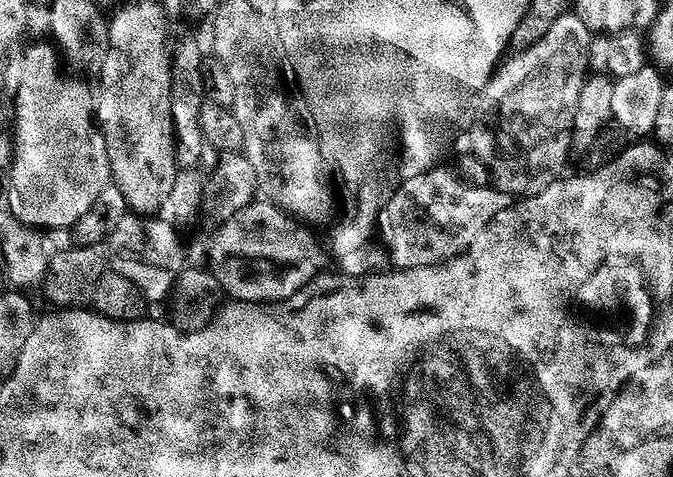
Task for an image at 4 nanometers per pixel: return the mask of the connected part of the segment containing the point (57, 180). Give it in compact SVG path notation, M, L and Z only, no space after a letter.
M51 43L27 45L22 58L22 82L18 82L14 109L14 155L6 173L8 179L8 207L18 222L32 228L71 229L94 206L98 194L109 187L112 180L106 138L94 115L94 92L80 80L67 76L60 69L61 57Z

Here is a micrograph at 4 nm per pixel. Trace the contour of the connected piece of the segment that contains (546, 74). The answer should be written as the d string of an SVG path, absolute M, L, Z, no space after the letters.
M575 11L565 12L558 22L554 22L554 26L550 26L550 30L546 30L546 34L542 34L542 38L538 38L538 42L513 51L471 101L470 152L488 167L491 183L501 192L507 192L509 197L533 196L565 175L568 152L573 151L574 110L578 106L578 94L582 94L582 86L590 75L588 59L592 56L592 39L594 33L586 26L586 22L582 22Z

